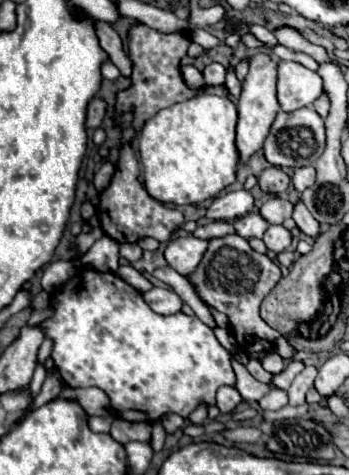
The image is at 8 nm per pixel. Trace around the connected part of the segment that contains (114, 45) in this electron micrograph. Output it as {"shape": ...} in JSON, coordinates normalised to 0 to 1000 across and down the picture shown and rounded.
{"shape":[[[284,53],[284,86],[289,86],[295,103],[307,103],[312,124],[341,141],[347,158],[375,162],[381,137],[375,137],[375,124],[364,120],[364,112],[352,107],[352,86],[335,74],[335,65],[318,61],[312,53]]]}

